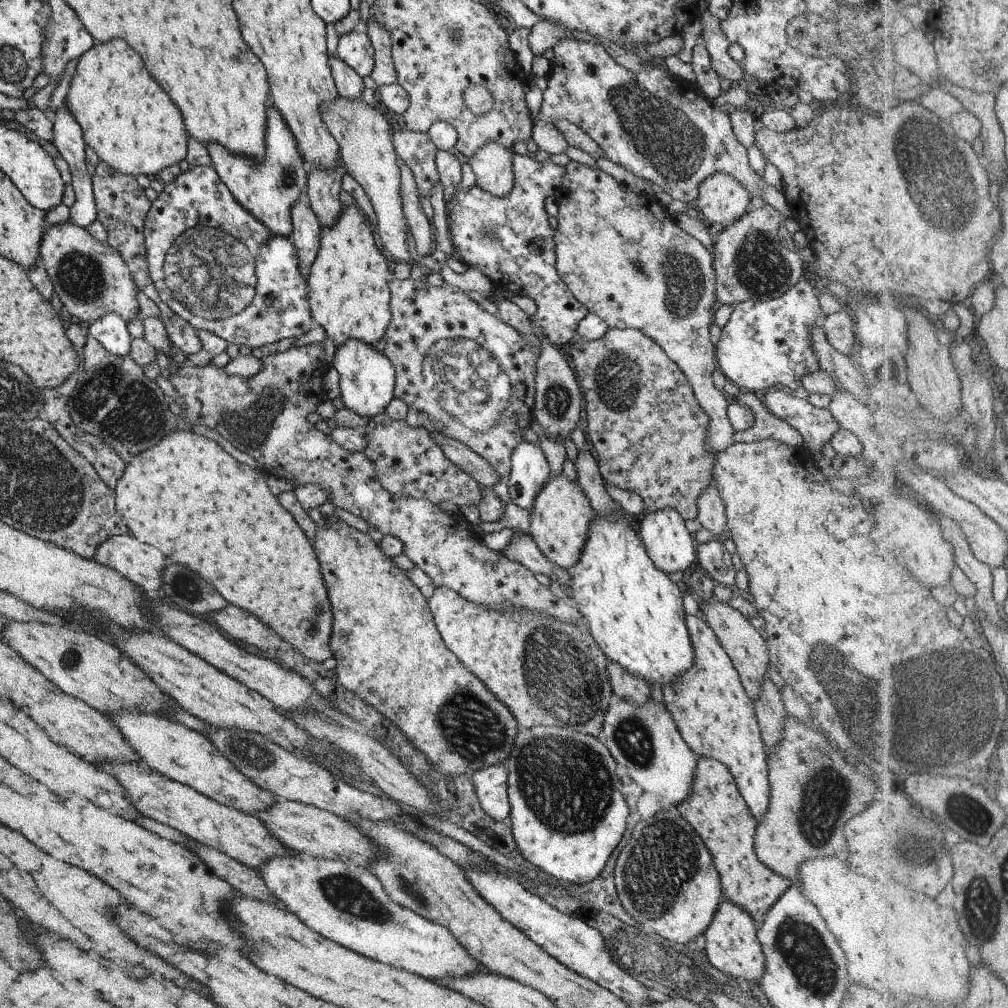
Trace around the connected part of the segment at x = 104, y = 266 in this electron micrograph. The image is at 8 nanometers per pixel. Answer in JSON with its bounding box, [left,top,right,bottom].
[38,220,138,323]

